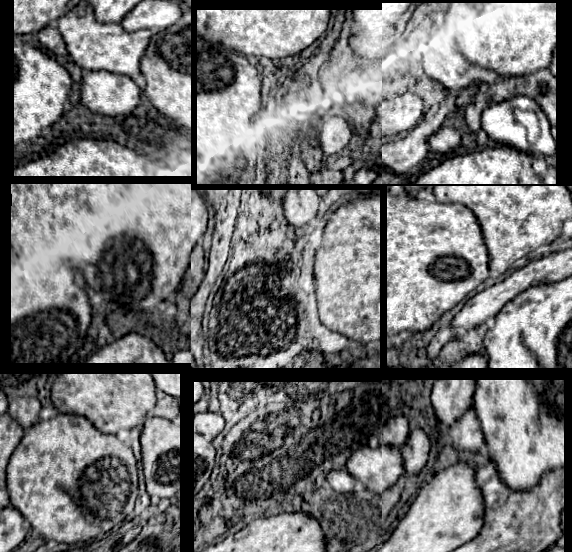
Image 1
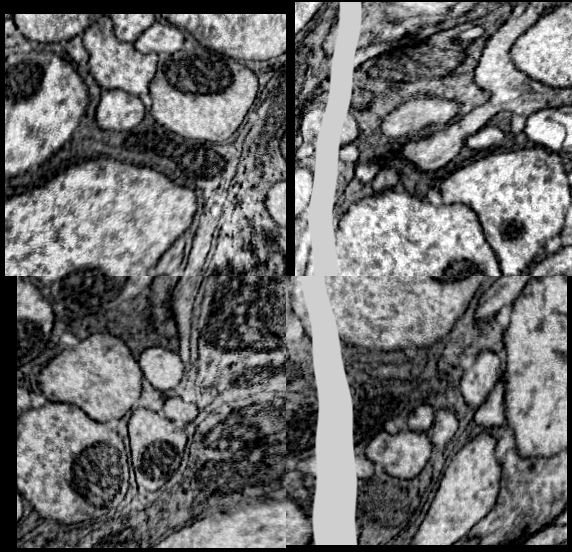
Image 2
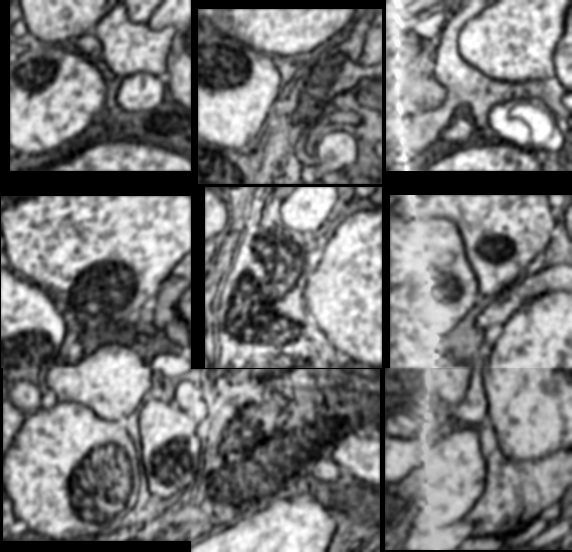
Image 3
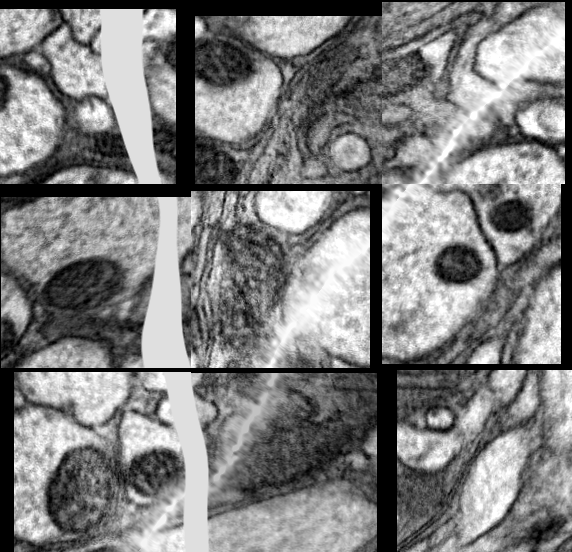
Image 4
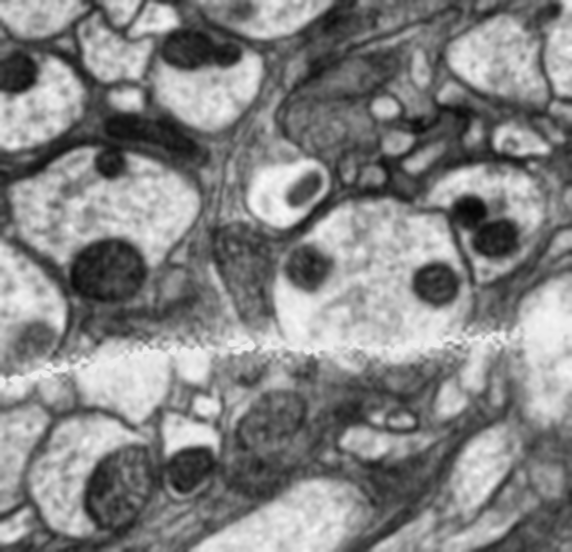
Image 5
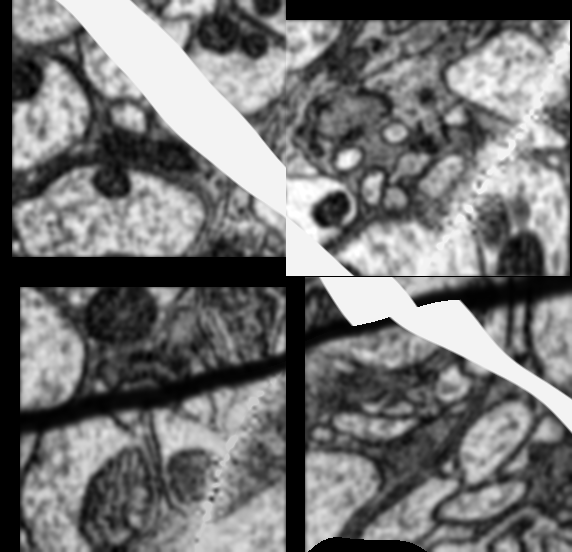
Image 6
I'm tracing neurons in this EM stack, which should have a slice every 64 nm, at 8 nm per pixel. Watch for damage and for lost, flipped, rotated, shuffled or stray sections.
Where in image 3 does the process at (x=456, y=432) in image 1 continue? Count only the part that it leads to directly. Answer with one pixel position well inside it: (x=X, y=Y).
(x=472, y=411)

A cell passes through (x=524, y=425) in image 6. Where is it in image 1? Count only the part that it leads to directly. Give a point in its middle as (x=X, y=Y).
(x=447, y=516)

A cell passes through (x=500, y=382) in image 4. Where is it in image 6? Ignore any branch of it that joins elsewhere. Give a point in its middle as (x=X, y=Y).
(x=497, y=326)

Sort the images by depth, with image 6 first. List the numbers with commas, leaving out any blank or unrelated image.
6, 5, 4, 3, 2, 1

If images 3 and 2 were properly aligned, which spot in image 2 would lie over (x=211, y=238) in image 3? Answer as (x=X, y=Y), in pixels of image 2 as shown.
(x=184, y=234)

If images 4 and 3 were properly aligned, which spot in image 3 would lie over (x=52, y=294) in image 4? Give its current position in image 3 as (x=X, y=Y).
(x=80, y=300)

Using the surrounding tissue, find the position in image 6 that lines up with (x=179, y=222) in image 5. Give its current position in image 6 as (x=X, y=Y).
(x=180, y=237)

